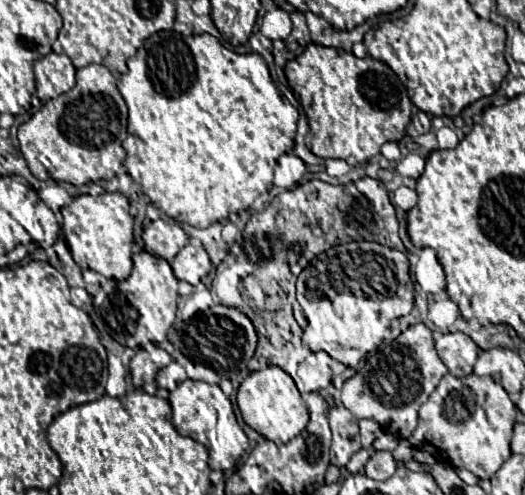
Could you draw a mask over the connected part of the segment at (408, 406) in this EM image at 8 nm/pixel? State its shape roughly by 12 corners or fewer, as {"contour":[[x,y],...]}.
{"contour":[[419,322],[341,388],[355,418],[409,438],[447,374]]}

